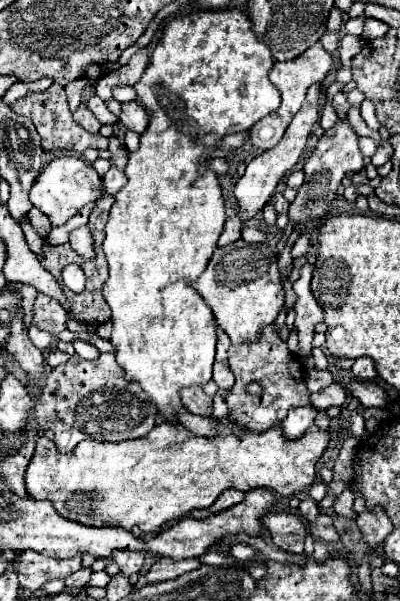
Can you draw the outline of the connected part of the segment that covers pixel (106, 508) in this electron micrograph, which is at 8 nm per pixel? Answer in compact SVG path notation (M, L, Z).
M172 423L156 425L148 435L120 441L120 443L104 443L104 441L80 441L76 449L68 455L58 453L54 443L48 437L40 437L36 441L36 451L26 469L26 491L32 499L48 499L56 507L56 511L82 525L90 527L122 527L130 531L138 525L144 533L156 531L160 525L172 519L182 519L190 515L194 509L210 507L216 497L226 489L252 491L256 487L268 487L280 495L294 495L308 485L314 483L316 477L316 461L324 453L328 445L328 433L318 431L316 427L308 429L308 433L300 441L284 439L280 427L272 427L264 433L254 433L244 429L242 437L236 437L226 425L220 425L218 437L200 437L192 435L184 427L172 427Z

